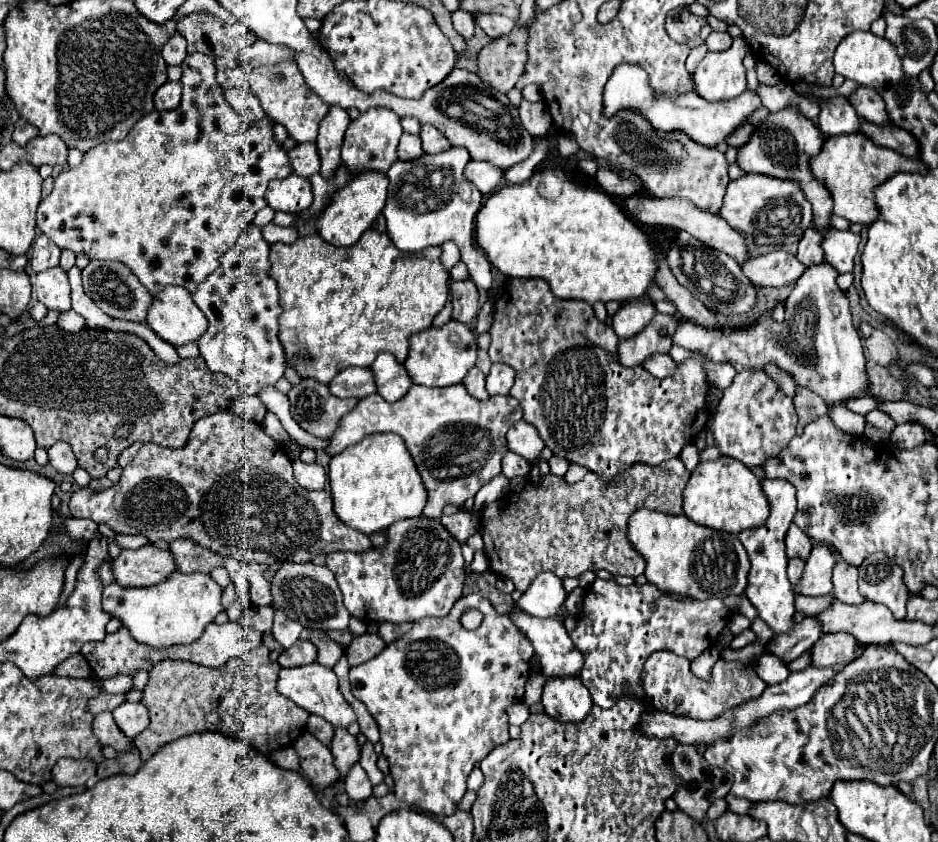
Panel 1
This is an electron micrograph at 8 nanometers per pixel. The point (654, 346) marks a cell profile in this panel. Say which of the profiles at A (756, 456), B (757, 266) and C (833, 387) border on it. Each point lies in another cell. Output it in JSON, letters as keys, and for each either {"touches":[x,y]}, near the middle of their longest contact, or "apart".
{"A":"apart","B":"apart","C":{"touches":[674,331]}}

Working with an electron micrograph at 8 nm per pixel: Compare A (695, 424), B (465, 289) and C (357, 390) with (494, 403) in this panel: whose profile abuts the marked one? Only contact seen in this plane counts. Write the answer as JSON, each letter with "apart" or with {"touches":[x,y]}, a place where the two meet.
{"A":{"touches":[519,403]},"B":"apart","C":{"touches":[368,395]}}

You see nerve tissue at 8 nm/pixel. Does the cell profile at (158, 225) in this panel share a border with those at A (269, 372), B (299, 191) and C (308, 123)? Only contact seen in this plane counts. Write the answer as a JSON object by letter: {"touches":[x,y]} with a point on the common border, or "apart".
{"A":{"touches":[220,257]},"B":{"touches":[269,182]},"C":{"touches":[217,81]}}

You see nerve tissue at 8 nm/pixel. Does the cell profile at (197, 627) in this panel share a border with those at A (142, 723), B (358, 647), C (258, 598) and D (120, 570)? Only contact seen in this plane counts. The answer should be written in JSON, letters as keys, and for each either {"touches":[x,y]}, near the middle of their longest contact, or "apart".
{"A":"apart","B":"apart","C":"apart","D":{"touches":[143,586]}}

